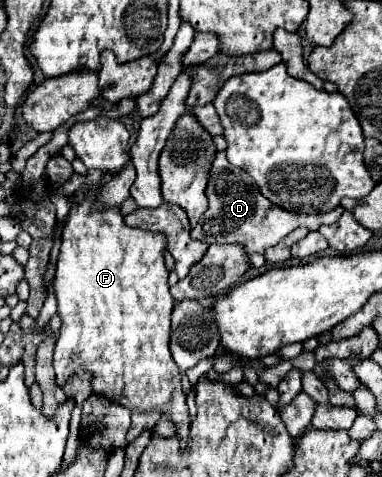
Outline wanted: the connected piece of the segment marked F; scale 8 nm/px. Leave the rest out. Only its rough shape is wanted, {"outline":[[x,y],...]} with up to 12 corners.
{"outline":[[93,191],[63,229],[63,387],[159,411],[189,439],[165,237]]}

